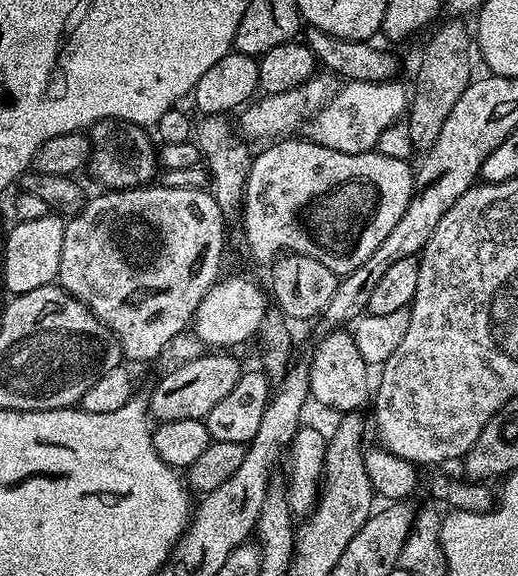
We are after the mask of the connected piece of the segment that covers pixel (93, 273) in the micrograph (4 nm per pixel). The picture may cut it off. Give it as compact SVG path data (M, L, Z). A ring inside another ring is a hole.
M146 185L131 191L106 190L101 194L105 195L94 199L92 196L81 212L66 222L56 282L104 321L117 336L126 360L153 359L192 324L199 301L203 301L222 274L227 216L212 193L200 187L167 189Z

